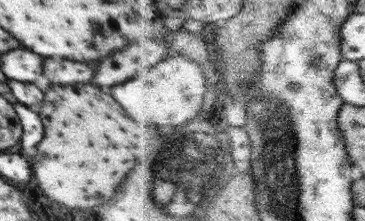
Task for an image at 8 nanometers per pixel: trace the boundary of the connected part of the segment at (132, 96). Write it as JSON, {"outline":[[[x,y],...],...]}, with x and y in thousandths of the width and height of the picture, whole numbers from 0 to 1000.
{"outline":[[[479,240],[430,290],[411,326],[389,321],[370,335],[362,362],[312,389],[301,425],[373,552],[488,570],[548,516],[570,416],[575,389],[562,299],[518,253]]]}

